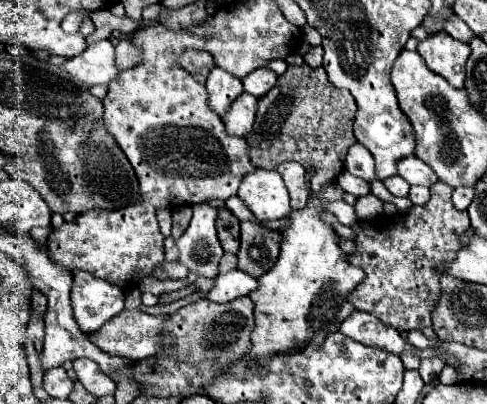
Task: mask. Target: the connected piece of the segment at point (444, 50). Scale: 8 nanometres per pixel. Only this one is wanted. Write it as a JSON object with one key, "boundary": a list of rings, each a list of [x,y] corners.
{"boundary":[[[434,33],[418,43],[420,57],[426,61],[428,69],[444,77],[452,87],[464,87],[464,65],[470,57],[470,47],[452,39],[448,33]]]}

